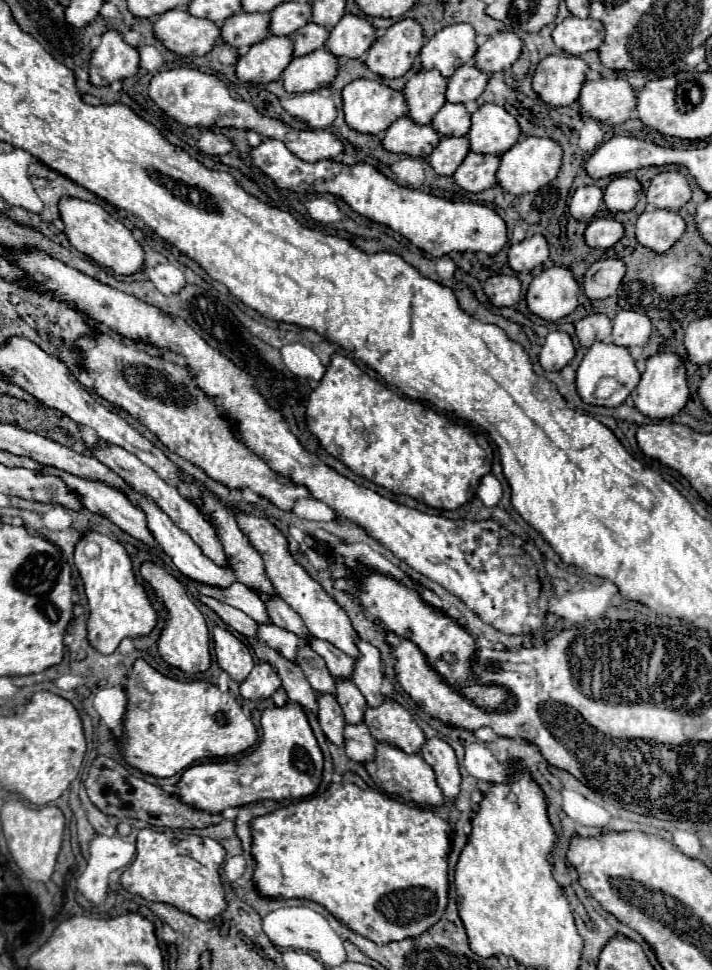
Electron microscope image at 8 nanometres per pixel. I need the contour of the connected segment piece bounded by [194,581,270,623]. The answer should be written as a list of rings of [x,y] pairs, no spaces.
[[[194,581],[194,585],[202,595],[210,595],[210,597],[222,601],[222,603],[228,603],[228,605],[244,611],[256,623],[268,623],[270,621],[266,607],[260,601],[260,597],[252,589],[246,589],[246,585],[242,585],[240,581],[234,581],[226,589],[214,589],[212,585],[198,585],[198,581]]]

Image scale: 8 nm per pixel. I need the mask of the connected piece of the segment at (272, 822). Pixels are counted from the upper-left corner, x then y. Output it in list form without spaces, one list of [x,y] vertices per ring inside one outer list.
[[[348,773],[342,783],[334,783],[328,791],[322,795],[310,797],[306,801],[300,801],[298,805],[288,805],[282,807],[270,815],[256,817],[254,827],[252,827],[252,855],[256,859],[256,869],[254,869],[254,881],[258,891],[264,897],[300,897],[300,899],[310,899],[320,905],[324,905],[340,923],[344,923],[348,929],[360,933],[362,937],[368,937],[376,945],[386,945],[392,941],[402,941],[408,937],[418,937],[426,933],[434,923],[440,921],[442,913],[446,911],[448,905],[448,851],[450,851],[450,823],[444,821],[440,815],[436,815],[432,809],[426,807],[416,807],[412,803],[404,803],[400,799],[394,799],[390,795],[380,793],[378,789],[372,789],[354,773]]]

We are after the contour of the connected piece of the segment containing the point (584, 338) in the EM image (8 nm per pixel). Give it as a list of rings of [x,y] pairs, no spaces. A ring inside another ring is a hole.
[[[604,313],[588,315],[576,323],[576,337],[582,347],[590,347],[594,341],[604,341],[612,333],[612,321]]]

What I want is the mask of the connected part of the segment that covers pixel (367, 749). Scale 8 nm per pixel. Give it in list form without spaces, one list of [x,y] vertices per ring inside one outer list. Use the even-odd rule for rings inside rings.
[[[346,723],[346,727],[344,727],[344,749],[352,761],[366,763],[366,761],[374,759],[374,745],[376,745],[376,741],[372,739],[372,735],[364,723],[358,723],[358,725]]]

